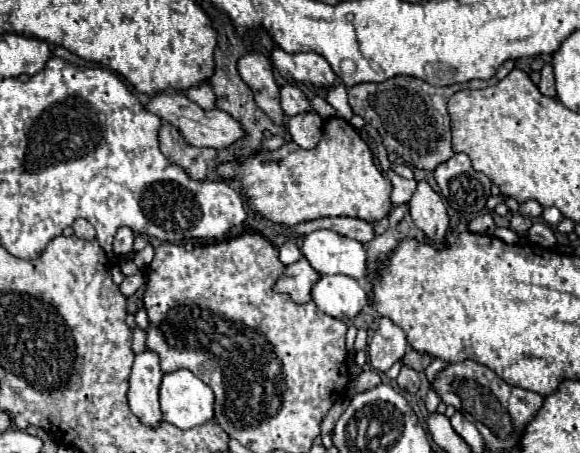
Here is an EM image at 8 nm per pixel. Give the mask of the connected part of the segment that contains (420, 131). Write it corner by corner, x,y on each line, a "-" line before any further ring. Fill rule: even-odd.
394,76
380,84
356,84
348,88
348,102
354,114
362,116
380,132
388,152
398,154
398,158
414,168
436,170
438,164
454,156
450,146
450,118
446,102
462,88
464,84
432,86
412,76

